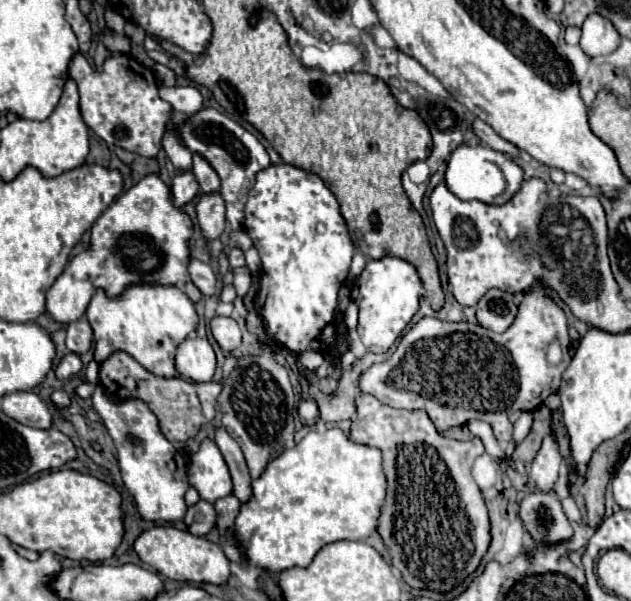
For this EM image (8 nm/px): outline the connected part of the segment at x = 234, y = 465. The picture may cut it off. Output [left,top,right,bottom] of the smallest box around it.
[214,426,252,502]

